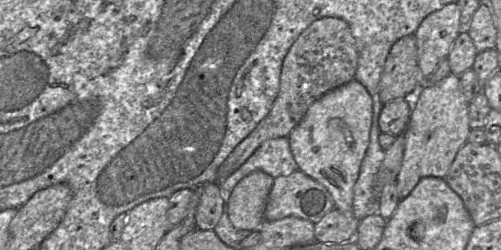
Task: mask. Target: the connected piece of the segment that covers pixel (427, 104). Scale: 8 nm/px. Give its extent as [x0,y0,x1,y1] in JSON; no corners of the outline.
[397,73,469,200]

